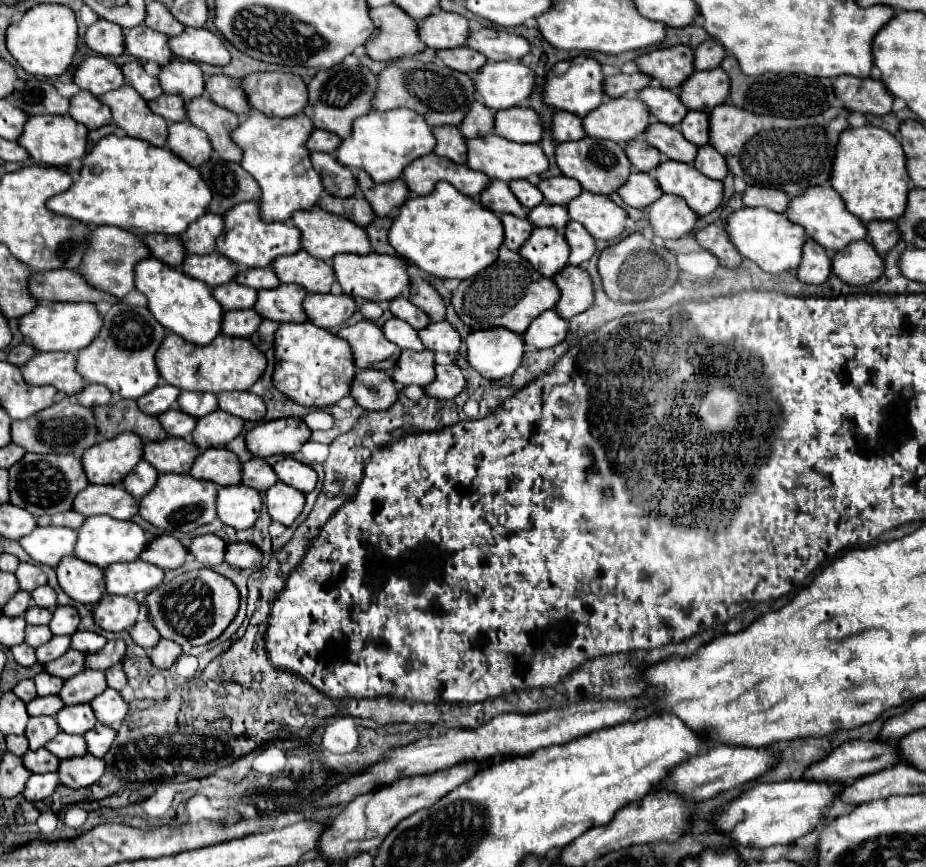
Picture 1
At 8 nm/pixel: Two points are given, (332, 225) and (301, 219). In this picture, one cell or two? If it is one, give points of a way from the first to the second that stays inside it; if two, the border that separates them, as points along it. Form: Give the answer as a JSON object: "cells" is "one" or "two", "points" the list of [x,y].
{"cells":"one","points":[[316,223]]}

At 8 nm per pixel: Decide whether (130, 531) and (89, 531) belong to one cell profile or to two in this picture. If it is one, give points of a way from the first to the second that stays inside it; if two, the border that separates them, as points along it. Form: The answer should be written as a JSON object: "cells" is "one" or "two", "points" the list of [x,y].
{"cells":"one","points":[[100,534]]}

